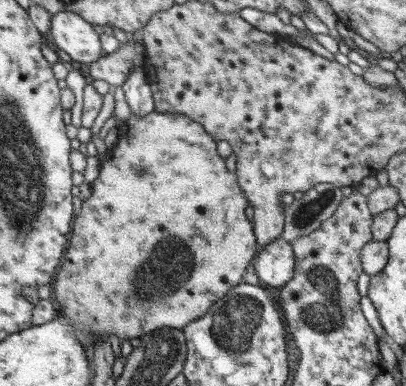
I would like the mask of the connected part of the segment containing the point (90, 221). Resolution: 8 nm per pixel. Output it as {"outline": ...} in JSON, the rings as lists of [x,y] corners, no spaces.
{"outline":[[[155,110],[143,116],[130,115],[124,122],[123,126],[119,127],[118,143],[107,150],[103,161],[100,163],[99,176],[91,183],[91,186],[93,189],[91,197],[83,201],[81,211],[74,214],[72,226],[73,230],[71,230],[70,237],[68,238],[69,246],[66,246],[66,251],[63,256],[63,258],[67,258],[67,260],[63,260],[62,258],[54,281],[51,284],[57,304],[61,306],[61,312],[64,314],[63,318],[65,318],[65,320],[73,320],[72,327],[76,330],[76,335],[80,340],[80,343],[86,348],[85,354],[87,354],[87,360],[89,360],[90,363],[92,362],[94,356],[94,344],[92,340],[96,339],[97,336],[105,335],[110,339],[110,334],[115,334],[134,340],[139,338],[142,334],[151,331],[155,332],[160,328],[169,327],[183,330],[183,328],[186,327],[191,321],[202,317],[209,310],[209,308],[211,308],[211,305],[214,302],[217,302],[220,298],[223,298],[223,296],[226,296],[227,292],[229,292],[231,288],[244,283],[243,275],[245,274],[245,270],[247,270],[247,266],[249,266],[249,264],[253,263],[253,258],[255,258],[255,253],[257,253],[257,248],[259,248],[256,244],[253,223],[249,220],[249,218],[247,218],[247,214],[245,214],[245,208],[249,205],[248,198],[244,195],[242,188],[239,186],[237,175],[227,169],[227,166],[225,165],[225,158],[219,155],[216,140],[197,121],[191,120],[188,116],[181,115],[180,113],[160,113]]]}

